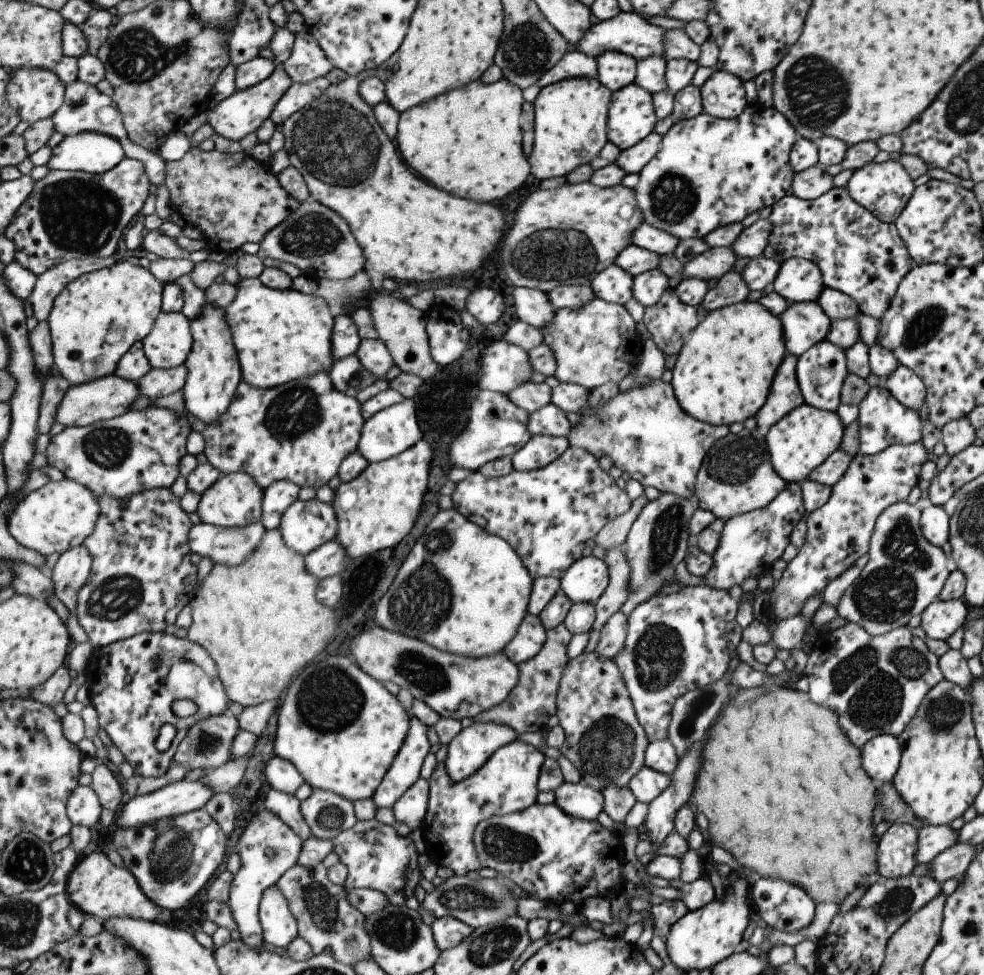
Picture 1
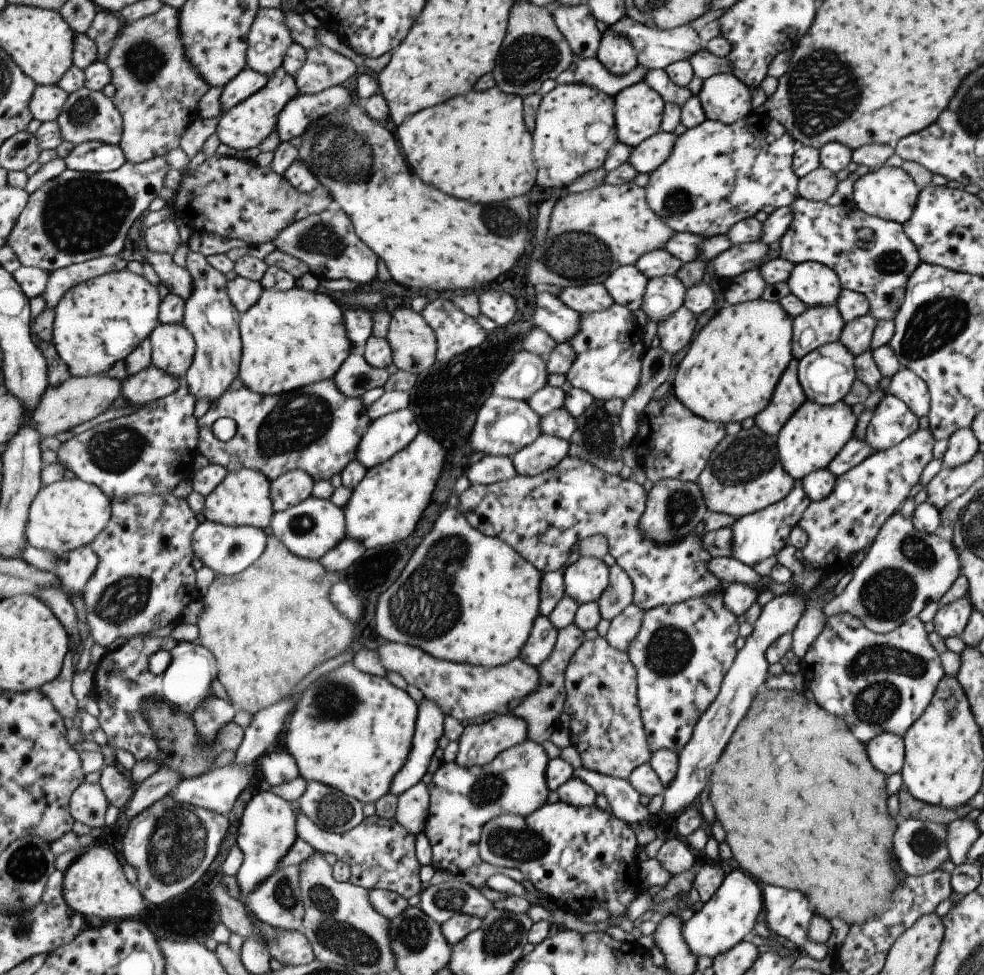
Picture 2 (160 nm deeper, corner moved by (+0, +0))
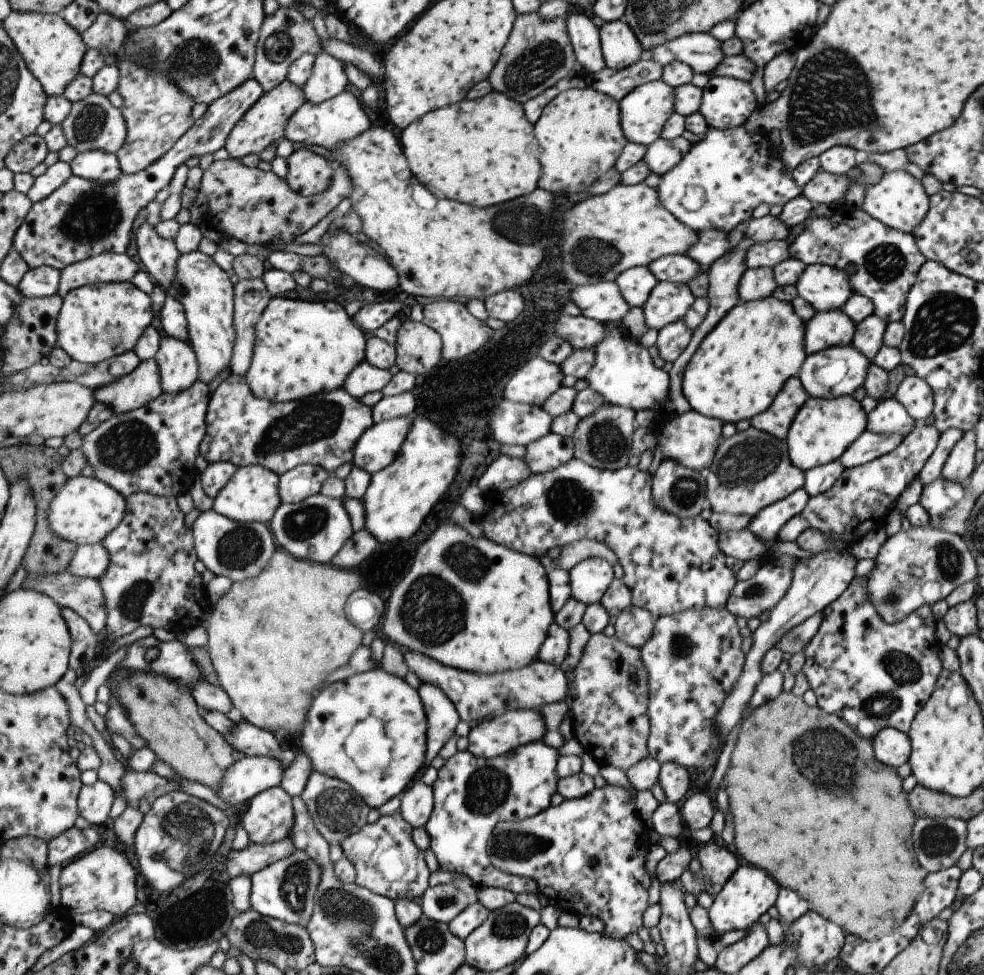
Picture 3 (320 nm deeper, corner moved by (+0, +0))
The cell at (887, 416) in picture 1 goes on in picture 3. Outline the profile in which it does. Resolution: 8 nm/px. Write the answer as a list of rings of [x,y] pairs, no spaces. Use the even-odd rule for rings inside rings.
[[[894,397],[878,401],[866,418],[866,430],[872,434],[907,436],[915,424],[915,420],[907,414],[905,408]]]

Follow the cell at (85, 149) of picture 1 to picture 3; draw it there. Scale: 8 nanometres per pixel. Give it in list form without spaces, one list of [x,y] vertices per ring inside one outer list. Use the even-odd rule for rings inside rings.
[[[103,150],[78,153],[70,164],[74,175],[90,182],[117,182],[124,174],[118,154]]]

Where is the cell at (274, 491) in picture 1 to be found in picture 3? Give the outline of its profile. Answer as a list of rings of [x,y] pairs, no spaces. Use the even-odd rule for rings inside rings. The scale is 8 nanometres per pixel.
[[[301,464],[280,476],[280,496],[283,504],[299,503],[320,494],[330,474],[313,464]]]

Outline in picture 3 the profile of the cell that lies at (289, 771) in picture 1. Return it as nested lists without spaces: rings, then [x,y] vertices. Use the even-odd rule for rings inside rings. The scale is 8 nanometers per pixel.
[[[247,720],[235,723],[233,734],[226,740],[245,756],[269,756],[281,760],[286,771],[298,756],[293,750],[283,750],[273,731],[259,728]]]

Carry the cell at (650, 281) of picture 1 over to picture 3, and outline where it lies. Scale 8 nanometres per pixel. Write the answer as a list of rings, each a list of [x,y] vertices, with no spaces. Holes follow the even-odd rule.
[[[658,281],[641,307],[647,329],[659,331],[667,324],[683,319],[693,298],[685,283]]]

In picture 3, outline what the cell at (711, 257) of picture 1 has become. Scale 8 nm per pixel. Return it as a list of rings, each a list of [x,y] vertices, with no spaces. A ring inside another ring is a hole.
[[[771,240],[759,243],[752,243],[743,256],[745,268],[765,268],[771,269],[775,264],[779,264],[789,257],[787,252],[789,245],[784,240]]]

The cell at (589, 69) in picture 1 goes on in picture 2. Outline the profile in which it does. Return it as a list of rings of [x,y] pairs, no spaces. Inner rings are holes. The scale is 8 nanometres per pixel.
[[[574,55],[571,64],[554,78],[555,82],[581,83],[614,97],[620,90],[644,80],[648,69],[639,64],[623,76],[611,74],[595,57],[580,57]]]

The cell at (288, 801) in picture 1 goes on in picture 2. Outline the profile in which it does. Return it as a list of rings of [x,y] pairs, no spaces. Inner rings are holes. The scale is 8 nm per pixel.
[[[299,807],[294,808],[299,836],[322,853],[333,853],[337,860],[351,865],[351,882],[367,890],[385,889],[400,894],[405,900],[421,892],[420,864],[414,853],[414,834],[407,832],[395,819],[382,819],[374,814],[346,833],[321,828]]]

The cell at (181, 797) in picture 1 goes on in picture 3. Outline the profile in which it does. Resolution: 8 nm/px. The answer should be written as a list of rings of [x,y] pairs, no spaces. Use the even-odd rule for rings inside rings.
[[[246,756],[225,770],[217,796],[228,806],[246,806],[261,792],[279,787],[285,775],[281,760],[269,756]]]

